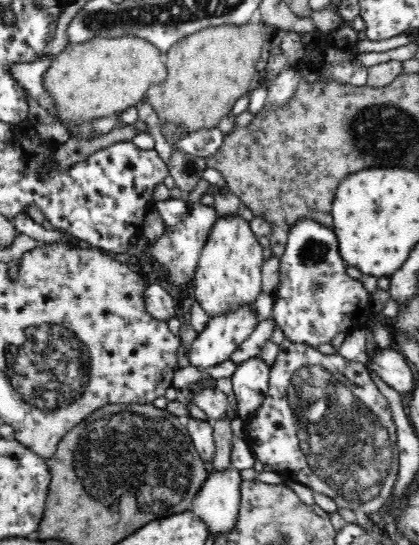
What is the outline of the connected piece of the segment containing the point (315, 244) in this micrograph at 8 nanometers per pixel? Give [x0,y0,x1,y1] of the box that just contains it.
[272,219,371,348]

